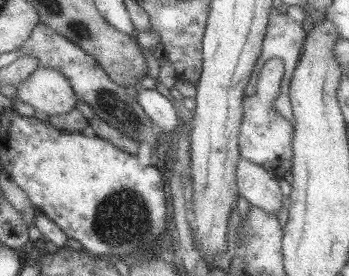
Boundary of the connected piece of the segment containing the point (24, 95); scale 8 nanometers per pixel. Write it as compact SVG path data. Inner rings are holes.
M39 66L16 85L18 102L29 104L35 112L43 111L48 116L71 111L78 99L69 81L53 68Z

